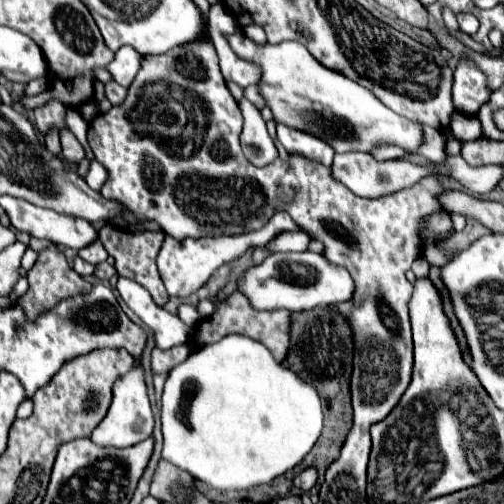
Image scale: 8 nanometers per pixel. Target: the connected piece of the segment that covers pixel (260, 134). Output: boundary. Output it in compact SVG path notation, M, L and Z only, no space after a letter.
M241 99L238 104L243 113L243 119L245 119L243 133L241 133L241 147L243 147L245 157L255 167L265 167L273 163L279 157L279 153L277 153L273 139L267 133L267 127L265 127L265 121L259 109L247 99Z

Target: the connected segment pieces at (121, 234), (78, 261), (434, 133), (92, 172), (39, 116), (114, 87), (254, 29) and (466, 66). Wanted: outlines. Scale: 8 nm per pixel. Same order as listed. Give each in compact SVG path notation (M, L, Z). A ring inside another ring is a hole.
M105 223L101 229L99 229L99 241L105 245L107 253L115 257L115 267L119 271L119 275L123 277L131 277L135 279L137 283L141 283L149 293L151 297L155 299L157 305L165 305L169 295L165 291L165 285L157 273L156 257L161 249L161 243L163 243L163 233L159 231L141 231L141 233L131 233L127 229L121 229L113 223Z
M76 256L73 261L73 268L79 275L85 277L93 275L95 270L95 265L92 265L82 260L79 256Z
M423 127L425 129L425 143L421 145L421 149L419 149L419 157L423 157L423 159L429 159L431 163L441 163L443 159L445 159L445 153L443 153L443 145L445 145L445 139L441 137L441 133L437 131L437 129L427 129L427 127Z
M91 161L91 167L89 167L85 181L91 189L99 191L103 187L103 181L107 181L107 169L103 169L103 165L99 165L99 161Z
M49 101L45 107L35 109L35 127L37 127L37 131L39 131L43 137L45 137L53 127L55 127L57 131L67 129L65 115L67 115L67 107L63 107L63 105L57 103L57 101Z
M111 81L111 83L105 85L105 95L107 95L107 99L109 99L113 105L121 105L121 103L125 101L125 97L127 97L127 89L121 87L119 83Z
M255 23L246 26L243 29L243 32L252 41L255 41L255 43L259 43L259 45L264 45L265 43L267 43L267 38L264 30Z
M461 61L453 83L453 105L459 113L475 115L483 103L489 101L485 75L471 63Z

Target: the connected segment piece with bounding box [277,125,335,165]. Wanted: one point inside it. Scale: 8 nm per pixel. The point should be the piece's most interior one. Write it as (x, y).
(296, 142)

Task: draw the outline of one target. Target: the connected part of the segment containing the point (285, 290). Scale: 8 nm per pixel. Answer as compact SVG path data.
M273 253L261 265L245 269L237 279L237 289L251 301L251 307L259 311L309 311L319 305L351 299L353 279L345 269L331 265L319 253Z

